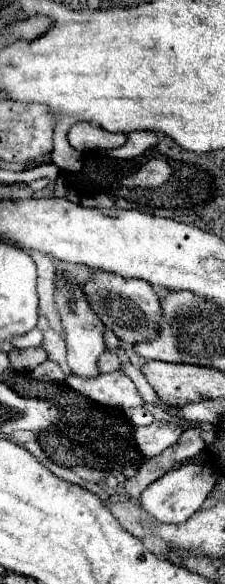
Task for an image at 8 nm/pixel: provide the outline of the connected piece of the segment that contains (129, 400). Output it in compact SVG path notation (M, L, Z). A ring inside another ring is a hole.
M121 371L103 373L95 379L75 379L73 375L69 375L65 383L105 407L131 409L143 405L143 397L139 395L135 383Z

